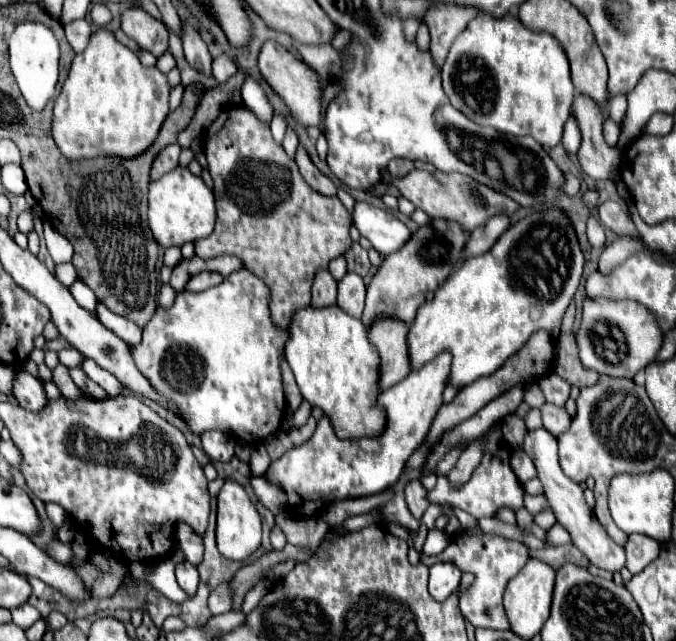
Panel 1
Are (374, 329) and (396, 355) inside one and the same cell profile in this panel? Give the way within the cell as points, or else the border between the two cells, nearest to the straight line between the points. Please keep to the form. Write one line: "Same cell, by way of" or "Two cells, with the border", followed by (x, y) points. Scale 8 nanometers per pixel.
Same cell, by way of (391, 340)

